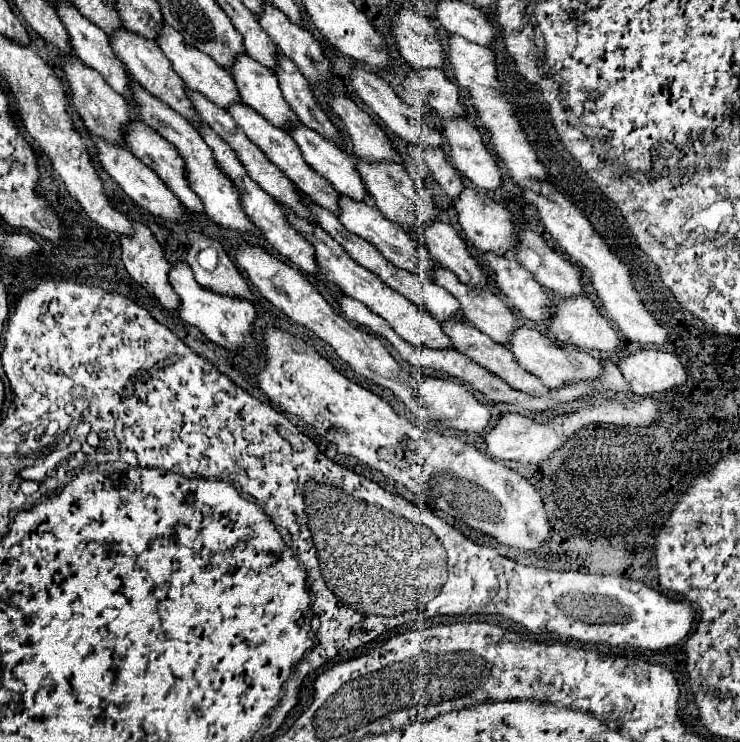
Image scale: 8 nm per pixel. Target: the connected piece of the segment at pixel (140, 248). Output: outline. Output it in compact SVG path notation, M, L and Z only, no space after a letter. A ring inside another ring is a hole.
M132 222L132 226L134 226L134 236L122 236L122 264L124 264L124 268L138 284L142 284L148 292L152 292L166 310L178 312L178 296L170 288L170 282L168 282L168 272L170 272L172 264L166 260L162 246L156 242L152 232L144 224Z

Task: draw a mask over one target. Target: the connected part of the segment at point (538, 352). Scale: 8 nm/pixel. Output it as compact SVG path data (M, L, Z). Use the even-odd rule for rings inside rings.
M520 326L512 334L508 348L516 356L518 364L524 366L534 376L538 376L548 388L560 388L560 386L572 384L572 382L596 380L596 378L602 376L602 362L598 358L594 358L590 352L578 350L574 346L562 346L556 340L540 334L538 330L532 330L532 328L526 328L526 326Z

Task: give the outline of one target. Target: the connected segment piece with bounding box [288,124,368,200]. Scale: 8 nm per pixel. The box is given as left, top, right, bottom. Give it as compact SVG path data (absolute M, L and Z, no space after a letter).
M298 124L288 134L300 146L304 160L320 176L332 182L340 194L350 196L352 200L364 200L368 196L368 190L360 178L360 172L356 172L356 164L348 156L348 152L330 144L328 140L318 136L314 130L306 128L304 124Z

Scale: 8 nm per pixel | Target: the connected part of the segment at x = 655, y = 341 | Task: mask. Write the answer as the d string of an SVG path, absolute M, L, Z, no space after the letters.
M542 184L540 194L522 188L522 196L530 204L536 206L546 232L558 242L562 252L572 262L580 264L588 272L588 276L592 280L592 286L596 290L596 296L598 296L598 300L602 304L602 310L608 314L608 318L612 318L612 322L616 324L620 334L626 340L632 340L632 342L664 346L668 342L668 336L670 336L668 328L664 328L654 318L654 314L646 308L646 304L642 302L640 292L636 290L636 286L632 282L628 266L610 250L610 246L604 242L604 238L594 230L590 220L572 202L568 202L560 192L550 188L550 184Z

